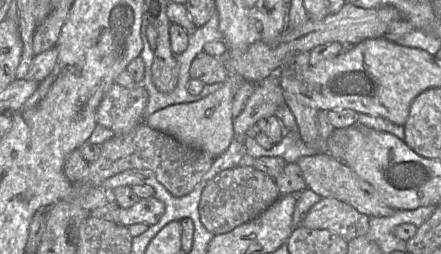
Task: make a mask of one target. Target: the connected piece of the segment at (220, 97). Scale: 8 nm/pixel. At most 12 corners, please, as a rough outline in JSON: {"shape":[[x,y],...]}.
{"shape":[[244,81],[148,116],[145,124],[216,158],[234,138]]}

